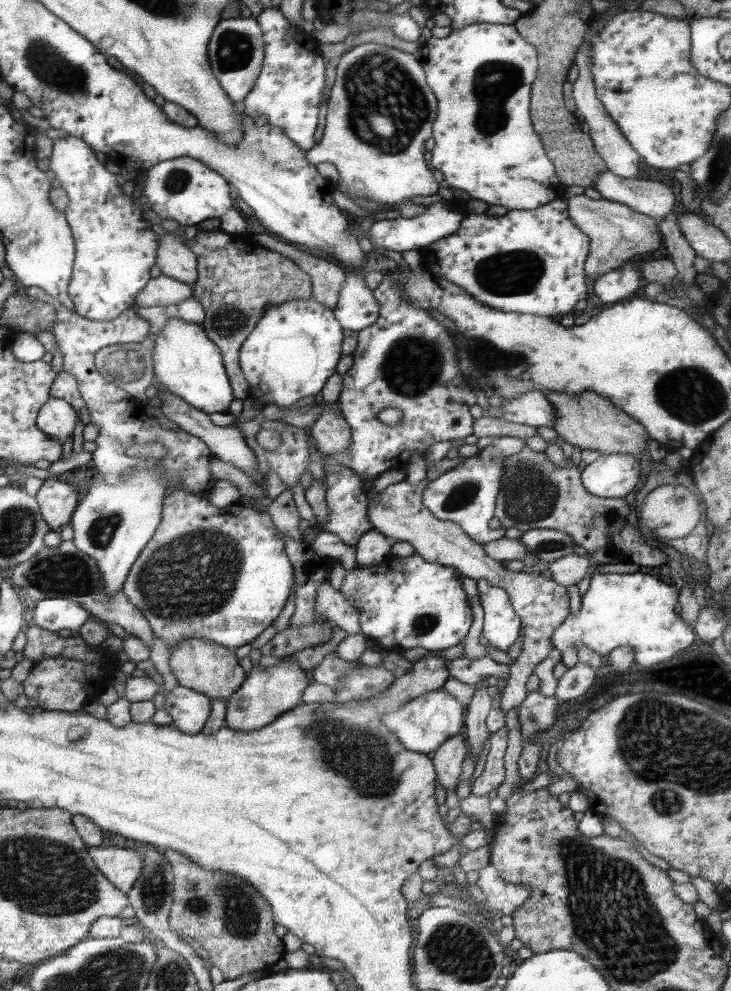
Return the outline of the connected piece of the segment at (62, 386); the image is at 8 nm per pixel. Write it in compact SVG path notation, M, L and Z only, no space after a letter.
M62 371L56 379L54 388L52 389L52 396L70 401L76 410L80 410L81 421L85 426L93 422L93 412L88 406L87 400L84 398L80 390L80 381L72 371Z

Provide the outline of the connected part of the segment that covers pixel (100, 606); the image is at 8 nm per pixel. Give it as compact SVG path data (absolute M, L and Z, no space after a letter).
M74 540L64 541L57 547L45 546L35 557L13 570L13 582L20 586L20 590L26 588L34 600L67 598L79 602L104 623L115 622L121 625L127 636L139 638L148 648L151 649L154 644L156 636L148 619L144 618L143 611L131 603L123 590L116 596L107 594L98 561L80 550Z

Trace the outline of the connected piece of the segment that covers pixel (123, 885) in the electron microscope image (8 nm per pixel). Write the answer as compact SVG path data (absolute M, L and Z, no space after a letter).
M90 848L96 864L120 890L127 893L140 876L142 857L135 850L124 848Z

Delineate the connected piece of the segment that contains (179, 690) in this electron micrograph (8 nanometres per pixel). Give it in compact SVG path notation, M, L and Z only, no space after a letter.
M178 685L166 696L164 709L172 717L171 726L184 734L198 734L211 717L211 700L190 687Z

